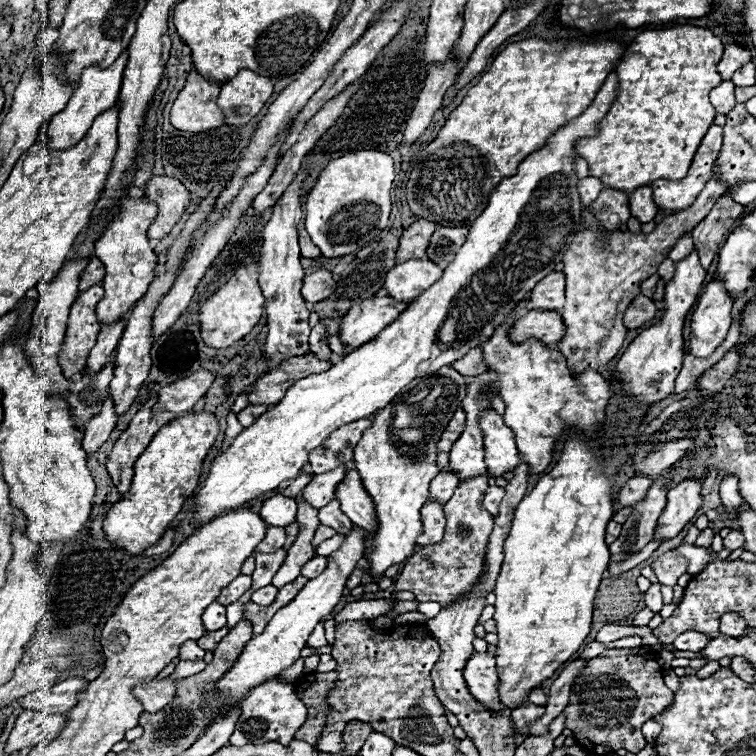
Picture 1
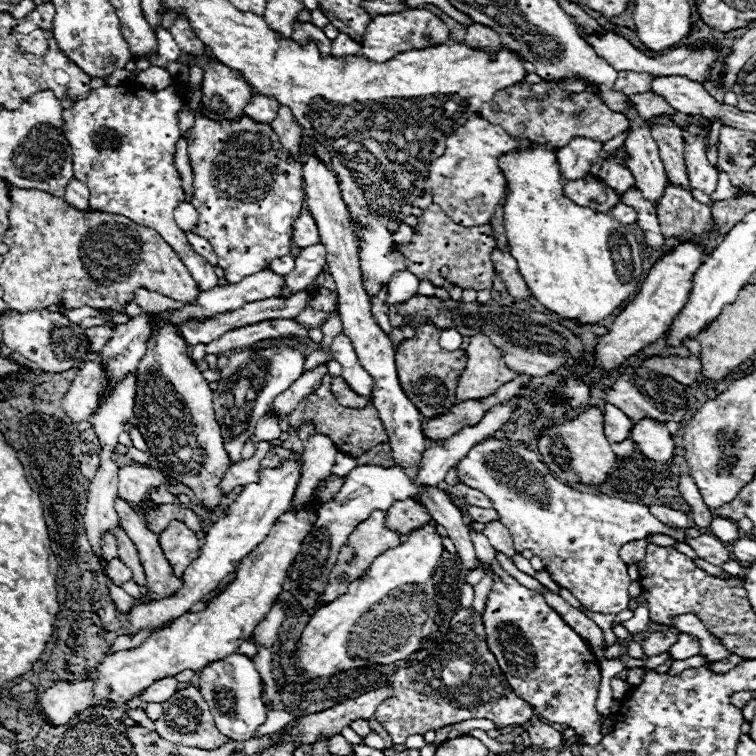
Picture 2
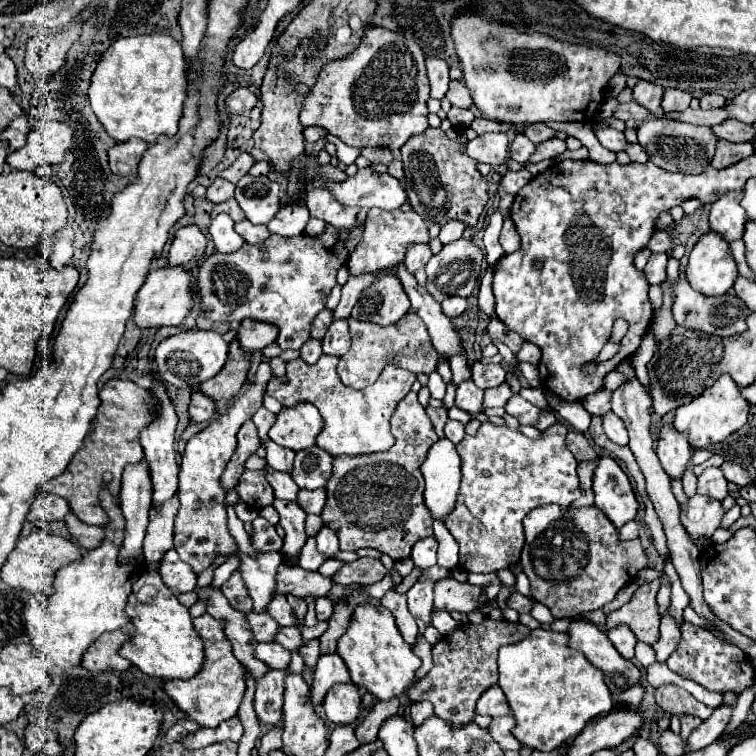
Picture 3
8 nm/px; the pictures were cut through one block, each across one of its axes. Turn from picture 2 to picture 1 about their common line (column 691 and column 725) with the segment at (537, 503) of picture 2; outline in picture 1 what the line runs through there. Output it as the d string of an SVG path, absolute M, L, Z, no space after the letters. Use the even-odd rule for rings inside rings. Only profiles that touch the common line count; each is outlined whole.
M730 530L730 534L724 538L724 546L730 550L742 548L742 544L744 544L744 536L740 530Z

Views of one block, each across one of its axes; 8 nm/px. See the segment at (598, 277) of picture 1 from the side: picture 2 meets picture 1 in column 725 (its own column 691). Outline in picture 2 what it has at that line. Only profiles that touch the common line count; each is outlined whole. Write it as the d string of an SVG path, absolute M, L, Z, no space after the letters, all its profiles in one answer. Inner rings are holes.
M664 124L652 128L652 138L658 142L660 148L660 158L666 168L666 176L672 184L686 188L692 192L688 172L684 166L684 138L682 138L682 128Z

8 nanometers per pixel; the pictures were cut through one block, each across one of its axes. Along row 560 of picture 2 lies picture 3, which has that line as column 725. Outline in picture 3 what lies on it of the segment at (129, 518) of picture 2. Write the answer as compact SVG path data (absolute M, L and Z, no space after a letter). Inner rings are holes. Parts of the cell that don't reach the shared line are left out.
M718 140L716 154L714 154L710 164L716 170L720 170L720 168L728 168L728 166L732 166L732 164L736 164L736 162L740 162L740 160L752 156L752 154L754 154L754 148L752 148L750 142L748 144L732 144L732 142Z

